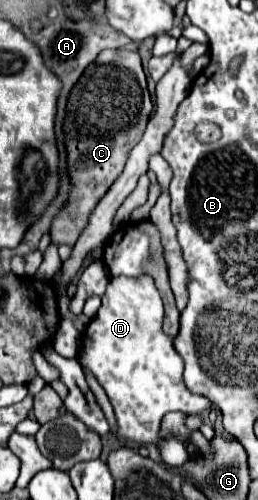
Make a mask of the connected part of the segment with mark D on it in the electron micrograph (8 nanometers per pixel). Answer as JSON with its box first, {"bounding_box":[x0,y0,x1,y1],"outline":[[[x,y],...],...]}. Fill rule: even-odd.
{"bounding_box":[77,277,211,465],"outline":[[[113,277],[103,295],[103,305],[99,307],[95,319],[91,319],[85,335],[81,339],[81,351],[77,355],[79,363],[93,371],[101,387],[105,389],[117,419],[117,439],[125,447],[127,443],[155,445],[159,449],[161,461],[169,465],[183,465],[189,457],[187,445],[175,435],[161,437],[161,419],[169,411],[181,411],[185,415],[201,415],[211,411],[211,401],[203,395],[191,393],[183,383],[183,357],[179,357],[171,335],[163,331],[163,301],[151,277]]]}

